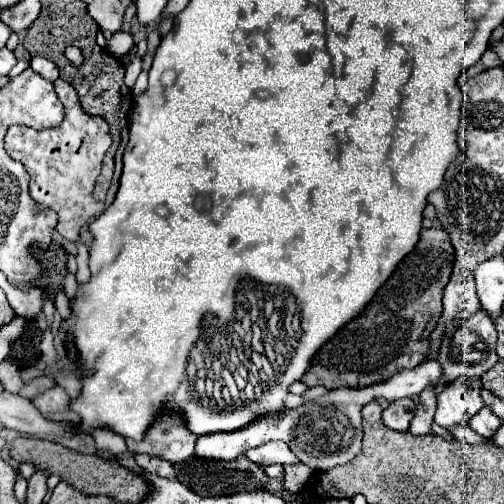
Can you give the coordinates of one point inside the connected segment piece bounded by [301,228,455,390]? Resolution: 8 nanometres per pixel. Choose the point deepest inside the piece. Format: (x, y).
(410, 301)

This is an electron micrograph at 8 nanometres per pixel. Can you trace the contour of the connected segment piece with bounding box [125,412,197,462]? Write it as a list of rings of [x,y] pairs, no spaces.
[[[161,412],[145,432],[145,440],[125,440],[131,452],[145,452],[167,462],[185,462],[195,448],[197,436],[189,432],[181,412]]]

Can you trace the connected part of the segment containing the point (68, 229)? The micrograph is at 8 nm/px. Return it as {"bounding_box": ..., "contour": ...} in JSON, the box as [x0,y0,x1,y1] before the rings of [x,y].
{"bounding_box":[5,78,111,266],"contour":[[[57,78],[53,82],[59,100],[65,104],[65,120],[57,128],[33,130],[29,126],[11,126],[5,138],[5,150],[11,158],[23,162],[29,172],[29,194],[33,196],[37,210],[53,210],[57,214],[55,230],[79,248],[79,266],[87,264],[87,248],[79,242],[81,226],[95,214],[103,212],[103,202],[93,198],[95,180],[101,172],[101,162],[111,146],[109,124],[101,116],[89,116],[79,104],[75,88]]]}

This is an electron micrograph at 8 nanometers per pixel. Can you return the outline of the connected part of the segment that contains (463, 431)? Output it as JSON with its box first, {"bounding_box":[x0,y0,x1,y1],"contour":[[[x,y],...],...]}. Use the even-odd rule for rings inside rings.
{"bounding_box":[449,424,485,444],"contour":[[[461,424],[457,426],[457,428],[453,428],[453,430],[449,430],[455,438],[459,438],[459,440],[463,440],[463,442],[471,442],[471,444],[479,444],[479,442],[483,442],[485,438],[483,436],[479,436],[477,432],[473,432],[471,428],[469,428],[469,424],[465,424],[465,428],[461,428]]]}

